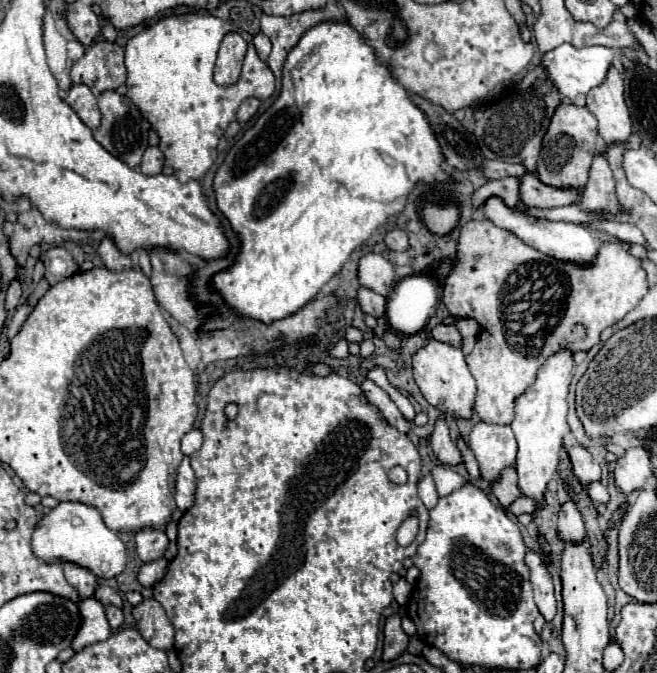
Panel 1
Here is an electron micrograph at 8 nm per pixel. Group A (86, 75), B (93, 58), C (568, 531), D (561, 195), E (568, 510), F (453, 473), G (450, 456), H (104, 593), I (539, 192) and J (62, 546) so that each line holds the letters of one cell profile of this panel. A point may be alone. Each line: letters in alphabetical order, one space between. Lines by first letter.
A B
C E
D I
F
G
H
J

